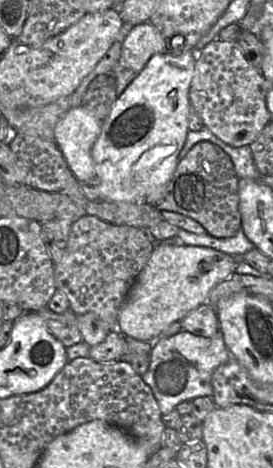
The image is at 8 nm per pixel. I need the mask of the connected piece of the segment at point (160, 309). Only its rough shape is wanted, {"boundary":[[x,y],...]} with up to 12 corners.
{"boundary":[[157,243],[118,330],[156,341],[240,260]]}

